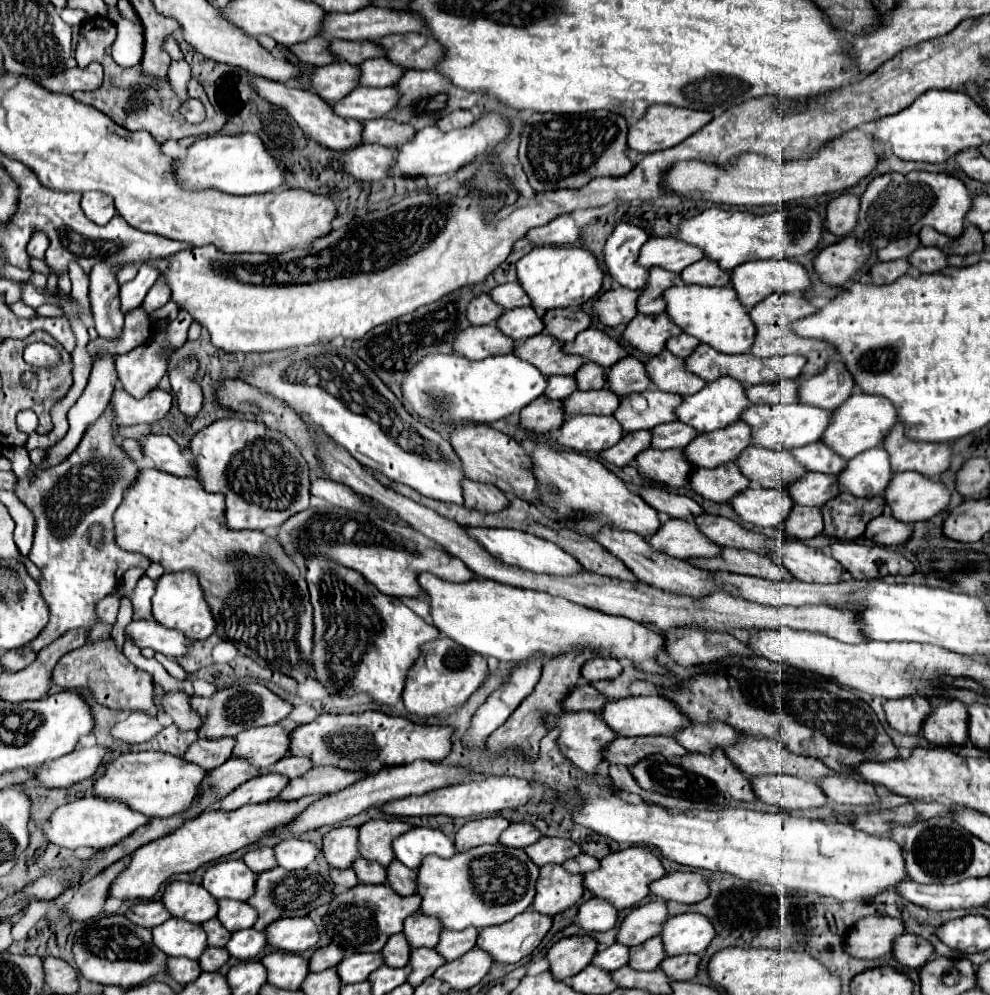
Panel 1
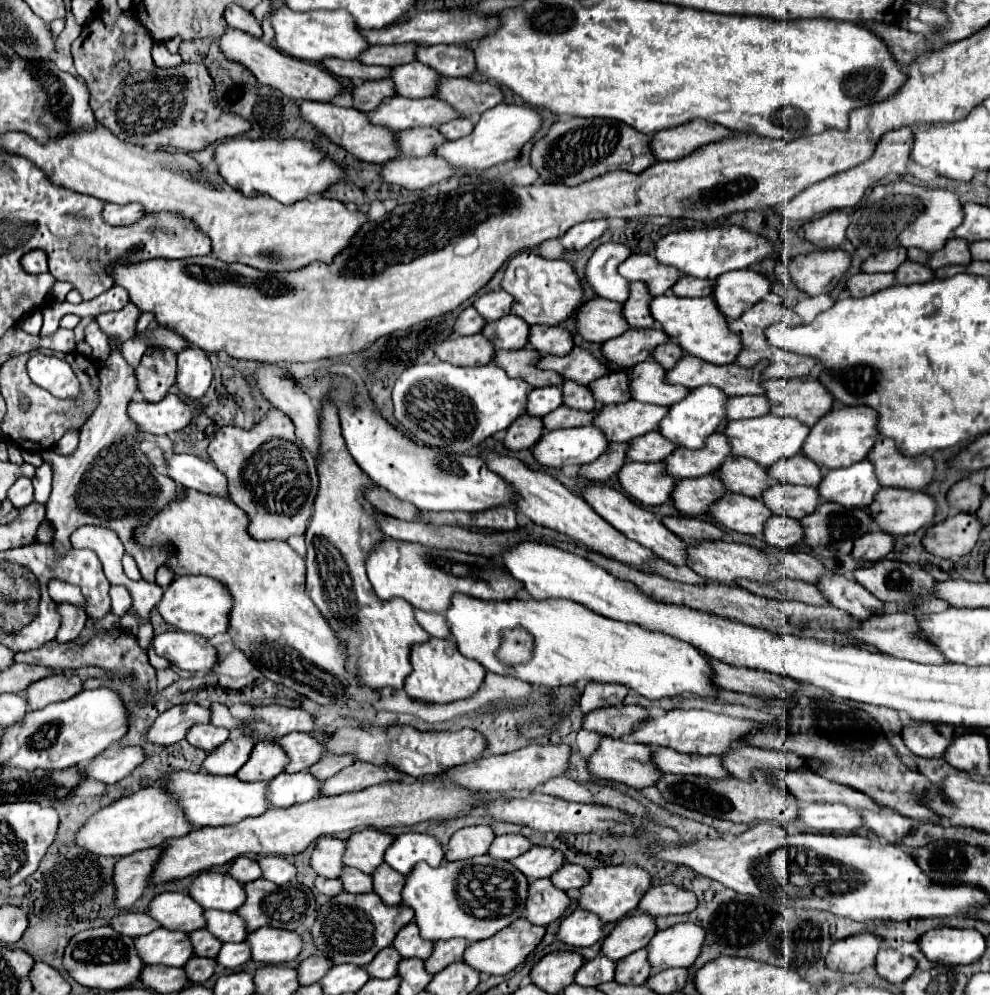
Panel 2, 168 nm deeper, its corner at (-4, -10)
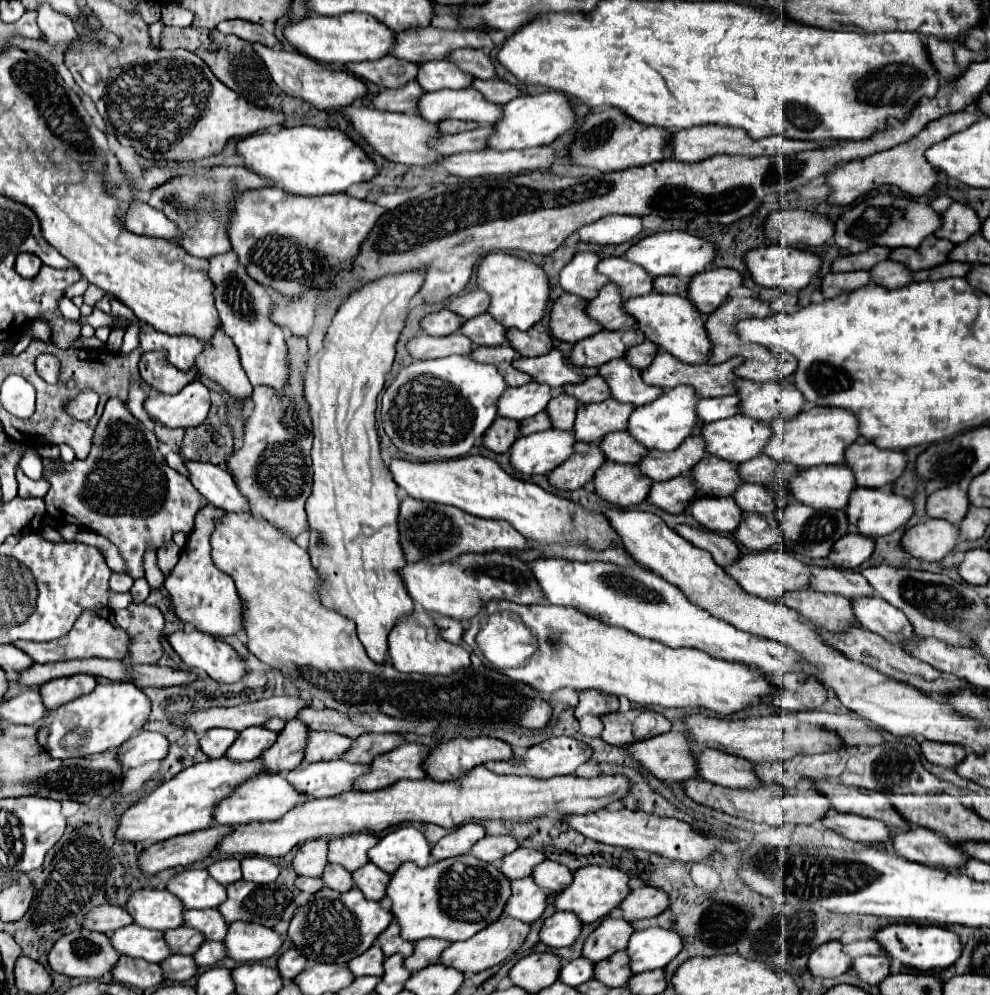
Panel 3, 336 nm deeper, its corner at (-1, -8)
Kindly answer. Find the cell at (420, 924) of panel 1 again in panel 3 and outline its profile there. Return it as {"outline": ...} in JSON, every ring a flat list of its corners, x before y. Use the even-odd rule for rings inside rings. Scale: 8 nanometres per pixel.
{"outline":[[391,922,389,928,385,932,381,932,381,936,377,938,377,944,381,946,385,956,391,954,401,954,401,956,411,956,413,954,413,942,407,942,399,936,399,926,397,922]]}

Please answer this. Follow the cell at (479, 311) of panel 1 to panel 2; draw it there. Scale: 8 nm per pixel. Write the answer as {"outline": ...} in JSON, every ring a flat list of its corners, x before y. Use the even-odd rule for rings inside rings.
{"outline":[[468,306,466,310,460,312,460,316,456,320,456,334,460,334,460,336,478,334,484,328,484,324,486,324,486,320,476,310,472,310,472,306]]}

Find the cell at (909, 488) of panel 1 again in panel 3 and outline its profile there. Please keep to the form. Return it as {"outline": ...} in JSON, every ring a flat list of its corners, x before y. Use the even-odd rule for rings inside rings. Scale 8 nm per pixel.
{"outline":[[857,488,849,498,847,514,859,534,877,538,901,528,913,516,913,504,887,488]]}

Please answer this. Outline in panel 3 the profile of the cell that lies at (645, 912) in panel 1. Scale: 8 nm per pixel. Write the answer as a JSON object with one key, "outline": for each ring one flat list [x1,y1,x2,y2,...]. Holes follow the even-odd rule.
{"outline":[[605,918,583,942,583,958,591,962,599,962,615,954,617,950,625,950,633,928,623,918]]}

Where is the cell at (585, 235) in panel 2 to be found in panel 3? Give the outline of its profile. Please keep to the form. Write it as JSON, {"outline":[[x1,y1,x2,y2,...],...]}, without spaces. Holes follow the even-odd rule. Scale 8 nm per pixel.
{"outline":[[611,214,605,216,589,226,583,226,577,236,583,242,595,242,595,244,623,244,633,240,643,230,643,218,641,216,621,216]]}

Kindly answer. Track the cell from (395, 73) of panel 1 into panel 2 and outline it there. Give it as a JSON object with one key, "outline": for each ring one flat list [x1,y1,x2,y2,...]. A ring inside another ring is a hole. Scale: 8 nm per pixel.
{"outline":[[410,62,410,64,396,66,390,78,394,82,394,90,398,96,426,98,426,96,432,96,436,82,440,80,440,74,432,72,432,68,420,62]]}

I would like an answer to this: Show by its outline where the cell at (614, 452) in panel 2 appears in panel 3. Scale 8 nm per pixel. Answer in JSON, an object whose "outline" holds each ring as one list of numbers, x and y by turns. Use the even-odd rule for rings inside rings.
{"outline":[[577,442,573,450,573,458,567,458,561,466,557,466,557,470,551,470,547,480,553,488,571,492,587,484,603,462,605,462,605,456,599,450,599,446]]}

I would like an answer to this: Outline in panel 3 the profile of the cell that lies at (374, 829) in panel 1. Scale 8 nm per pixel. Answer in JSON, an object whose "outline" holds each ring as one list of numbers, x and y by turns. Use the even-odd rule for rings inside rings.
{"outline":[[367,832,329,840,329,862,339,864,349,872,355,872,357,868,361,868,369,862,367,850,373,848,377,842,379,842,379,838,373,834,367,834]]}

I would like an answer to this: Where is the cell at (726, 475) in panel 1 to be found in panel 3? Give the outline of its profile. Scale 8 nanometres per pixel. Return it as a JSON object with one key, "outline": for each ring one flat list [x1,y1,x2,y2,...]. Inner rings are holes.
{"outline":[[677,476,673,480,655,482,649,490,647,502,669,514,681,514,687,504,697,496,689,476]]}

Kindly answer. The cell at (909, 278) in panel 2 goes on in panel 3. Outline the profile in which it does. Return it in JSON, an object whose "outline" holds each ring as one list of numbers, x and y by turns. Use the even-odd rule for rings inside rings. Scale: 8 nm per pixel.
{"outline":[[891,260,877,264,869,274,873,278,873,284,885,286,885,288,901,288,911,282,911,272,905,266]]}

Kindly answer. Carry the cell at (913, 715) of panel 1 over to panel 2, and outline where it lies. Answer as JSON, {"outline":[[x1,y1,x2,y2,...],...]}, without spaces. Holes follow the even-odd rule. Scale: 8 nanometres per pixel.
{"outline":[[914,724,902,728,902,740,904,744,916,754,924,758,938,758,944,754,944,750,950,744,952,728,946,724]]}

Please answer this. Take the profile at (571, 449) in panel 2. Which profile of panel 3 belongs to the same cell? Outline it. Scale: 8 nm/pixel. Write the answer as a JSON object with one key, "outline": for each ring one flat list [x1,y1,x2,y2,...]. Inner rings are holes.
{"outline":[[549,428,545,432,519,436,509,448,511,468,519,474,547,474,573,454,575,436]]}

